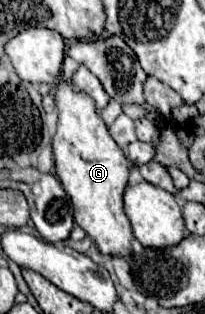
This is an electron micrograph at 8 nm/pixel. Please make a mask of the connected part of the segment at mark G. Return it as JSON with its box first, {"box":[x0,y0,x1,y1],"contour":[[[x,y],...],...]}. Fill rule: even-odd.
{"box":[52,79,134,257],"contour":[[[62,79],[60,83],[54,85],[54,99],[56,99],[56,109],[58,109],[58,129],[52,137],[54,159],[56,159],[56,177],[60,179],[64,191],[72,199],[74,221],[94,239],[94,243],[98,245],[98,249],[104,255],[128,257],[132,253],[130,241],[134,239],[134,233],[132,233],[130,221],[122,209],[122,193],[128,185],[128,165],[130,163],[126,161],[126,157],[124,157],[122,149],[116,145],[116,141],[110,137],[110,133],[96,109],[96,103],[92,101],[90,95],[86,95],[84,91],[76,91],[70,81]]]}

